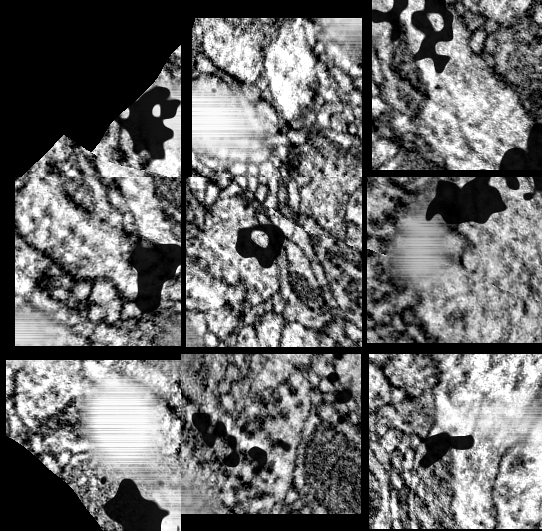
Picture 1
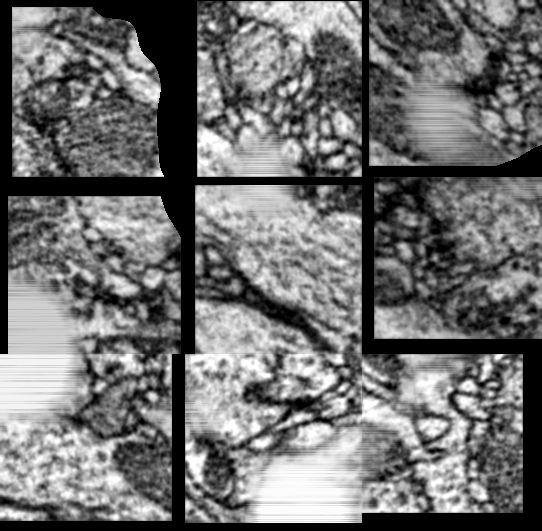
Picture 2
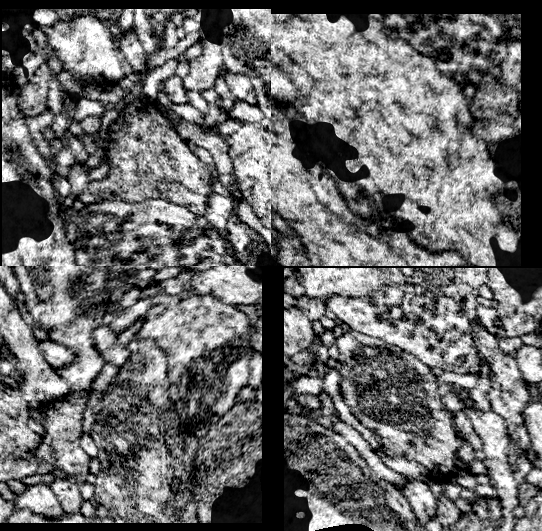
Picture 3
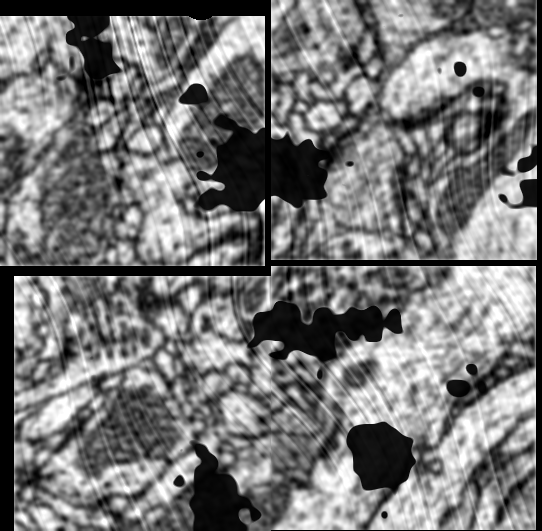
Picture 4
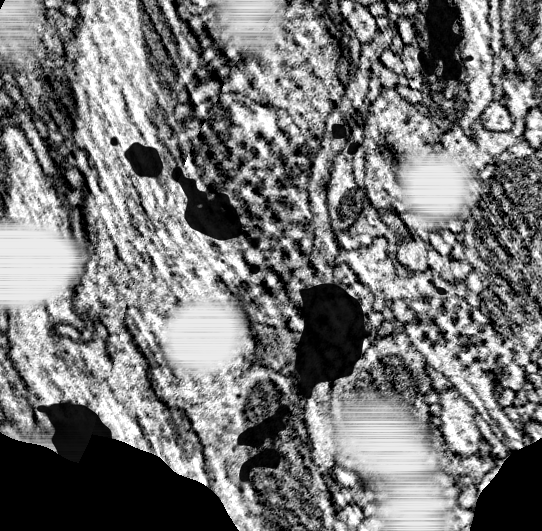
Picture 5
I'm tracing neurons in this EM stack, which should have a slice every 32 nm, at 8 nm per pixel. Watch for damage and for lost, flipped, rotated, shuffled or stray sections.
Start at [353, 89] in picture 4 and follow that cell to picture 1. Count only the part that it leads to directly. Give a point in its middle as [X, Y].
[265, 114]

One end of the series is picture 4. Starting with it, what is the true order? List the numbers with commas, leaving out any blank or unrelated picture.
4, 5, 2, 1, 3

